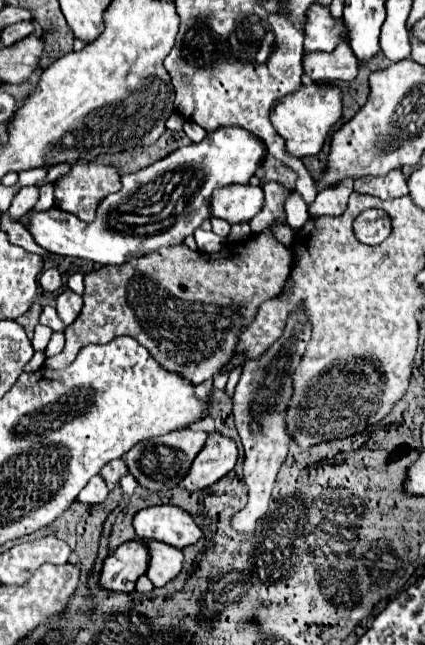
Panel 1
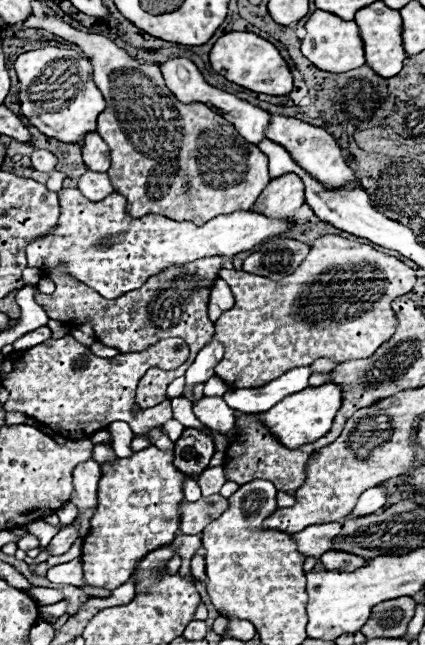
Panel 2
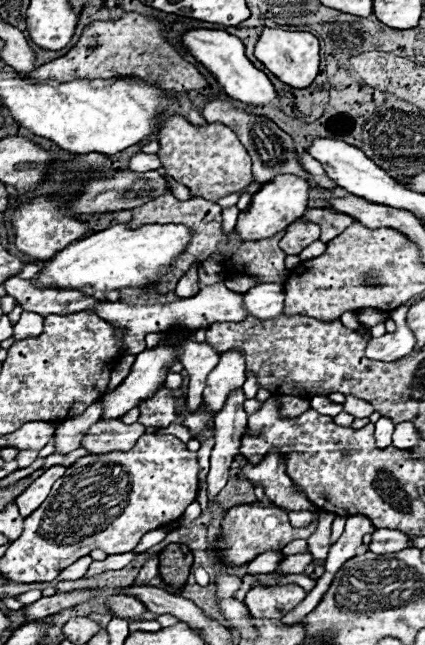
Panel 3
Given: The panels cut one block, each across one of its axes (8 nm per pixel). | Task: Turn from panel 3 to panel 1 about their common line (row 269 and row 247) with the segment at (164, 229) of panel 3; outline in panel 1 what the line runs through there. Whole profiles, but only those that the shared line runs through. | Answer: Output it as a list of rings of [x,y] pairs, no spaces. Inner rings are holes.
[[[218,128],[206,136],[200,144],[190,144],[184,148],[174,150],[160,162],[120,178],[122,188],[114,194],[108,194],[96,210],[96,218],[92,222],[82,222],[78,216],[50,208],[48,212],[34,214],[28,226],[28,232],[36,240],[38,246],[44,250],[58,254],[58,256],[74,256],[74,258],[86,258],[96,264],[122,264],[130,258],[138,258],[142,254],[152,254],[158,248],[174,246],[184,242],[188,234],[192,234],[200,224],[210,218],[210,198],[216,190],[226,188],[230,184],[248,184],[248,180],[254,176],[256,168],[262,164],[262,158],[266,156],[264,144],[250,134],[244,128]]]

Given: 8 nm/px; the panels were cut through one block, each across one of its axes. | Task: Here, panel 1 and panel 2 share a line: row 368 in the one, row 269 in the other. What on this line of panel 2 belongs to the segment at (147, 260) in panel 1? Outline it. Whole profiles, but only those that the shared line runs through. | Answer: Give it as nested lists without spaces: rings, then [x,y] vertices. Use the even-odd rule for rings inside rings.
[[[200,258],[196,262],[190,262],[186,266],[172,266],[160,272],[158,276],[152,276],[142,288],[128,292],[116,300],[106,300],[86,284],[74,280],[72,276],[52,270],[48,278],[56,284],[54,294],[36,294],[36,302],[44,308],[44,312],[58,322],[79,325],[85,322],[92,322],[94,334],[98,342],[116,348],[120,354],[126,352],[140,352],[148,346],[156,344],[158,340],[178,336],[184,338],[190,346],[190,358],[184,366],[176,368],[174,372],[162,372],[158,368],[152,368],[148,376],[138,384],[136,390],[136,406],[138,408],[152,408],[166,400],[166,388],[174,378],[184,376],[184,372],[194,362],[194,356],[198,350],[210,342],[210,336],[214,336],[214,322],[208,318],[208,294],[212,282],[218,278],[218,272],[222,268],[222,258]]]

